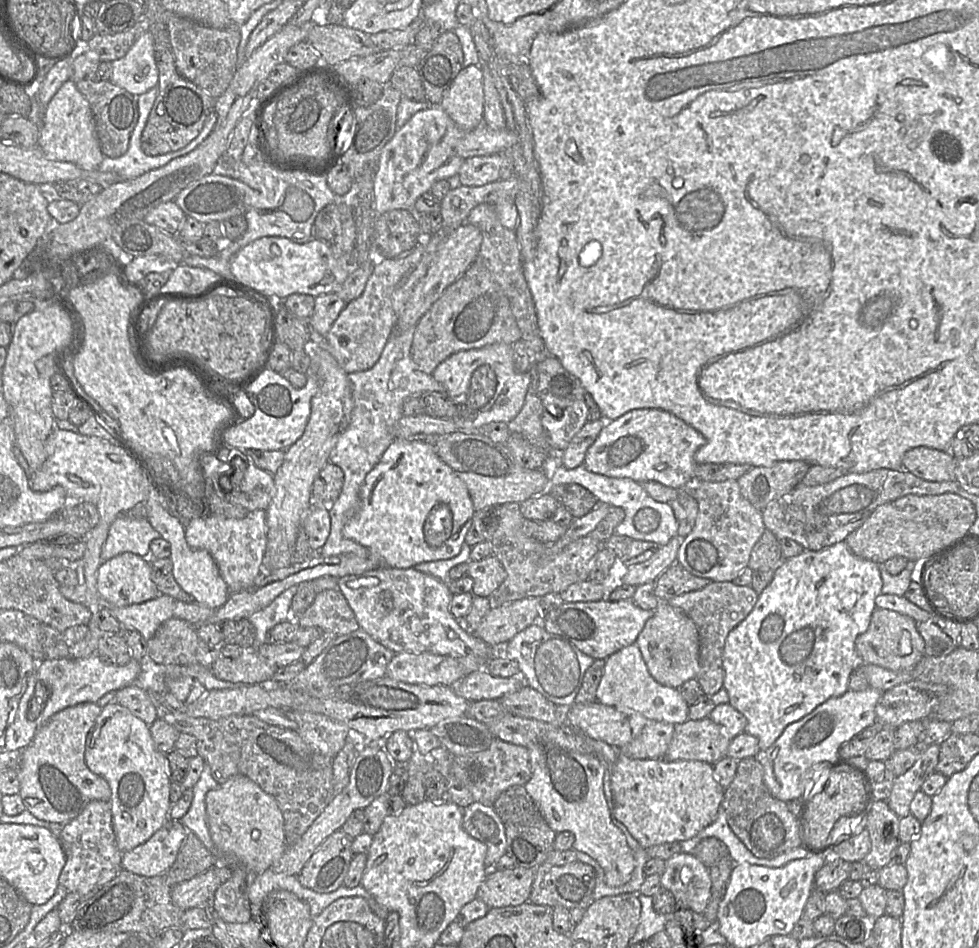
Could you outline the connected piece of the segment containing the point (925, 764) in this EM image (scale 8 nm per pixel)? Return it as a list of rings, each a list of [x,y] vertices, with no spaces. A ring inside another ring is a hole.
[[[939,743],[929,745],[907,772],[895,778],[887,803],[900,818],[911,814],[910,805],[915,794],[921,790],[926,779],[936,772],[939,752]]]

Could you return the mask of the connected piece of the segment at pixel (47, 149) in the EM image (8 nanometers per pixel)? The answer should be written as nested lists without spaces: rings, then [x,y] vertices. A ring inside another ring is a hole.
[[[65,81],[44,109],[37,146],[52,160],[70,162],[83,169],[97,169],[104,155],[96,136],[93,114],[76,83]]]

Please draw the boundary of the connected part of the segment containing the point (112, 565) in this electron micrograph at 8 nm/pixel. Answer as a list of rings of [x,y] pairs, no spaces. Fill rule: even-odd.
[[[131,552],[102,562],[97,573],[99,595],[116,606],[128,606],[160,595],[152,580],[149,558]]]

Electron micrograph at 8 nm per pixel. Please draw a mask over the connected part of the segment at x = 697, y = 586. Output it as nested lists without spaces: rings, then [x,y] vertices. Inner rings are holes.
[[[675,562],[655,580],[655,595],[661,602],[667,602],[682,594],[701,590],[712,582],[691,574]]]

